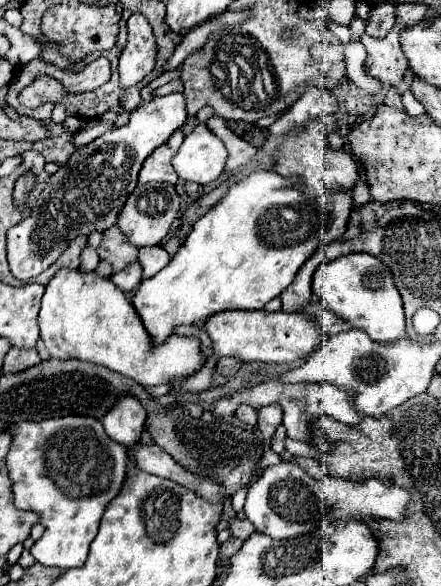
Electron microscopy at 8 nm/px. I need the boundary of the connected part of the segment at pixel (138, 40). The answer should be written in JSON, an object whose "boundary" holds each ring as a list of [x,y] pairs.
{"boundary":[[[131,16],[127,20],[129,38],[127,46],[119,58],[121,66],[121,86],[131,88],[139,84],[155,68],[155,36],[147,18]]]}

